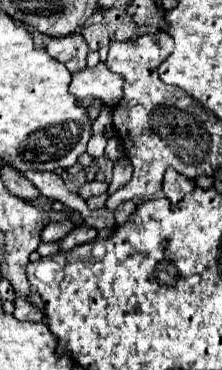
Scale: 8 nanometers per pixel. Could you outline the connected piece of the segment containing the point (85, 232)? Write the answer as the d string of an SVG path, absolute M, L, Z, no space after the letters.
M84 225L76 227L62 240L59 241L60 252L66 252L66 250L71 250L77 245L93 241L97 235L98 231L93 227Z

